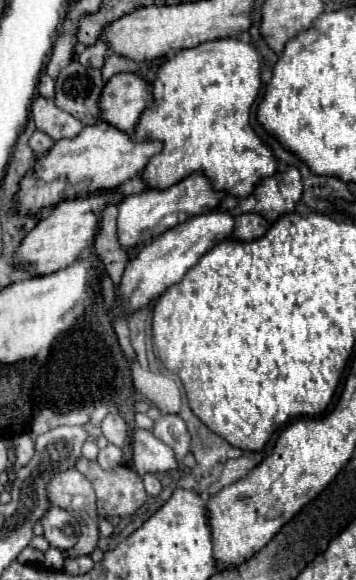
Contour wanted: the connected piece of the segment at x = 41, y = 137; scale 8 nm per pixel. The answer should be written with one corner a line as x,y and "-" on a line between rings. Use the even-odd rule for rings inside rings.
33,132
33,136
31,136
31,140
29,140
29,146
31,146
31,150
37,154
37,156
43,156
43,154
47,154
49,150
51,150
51,146
53,146
53,140
47,136
47,134
43,134
43,132

